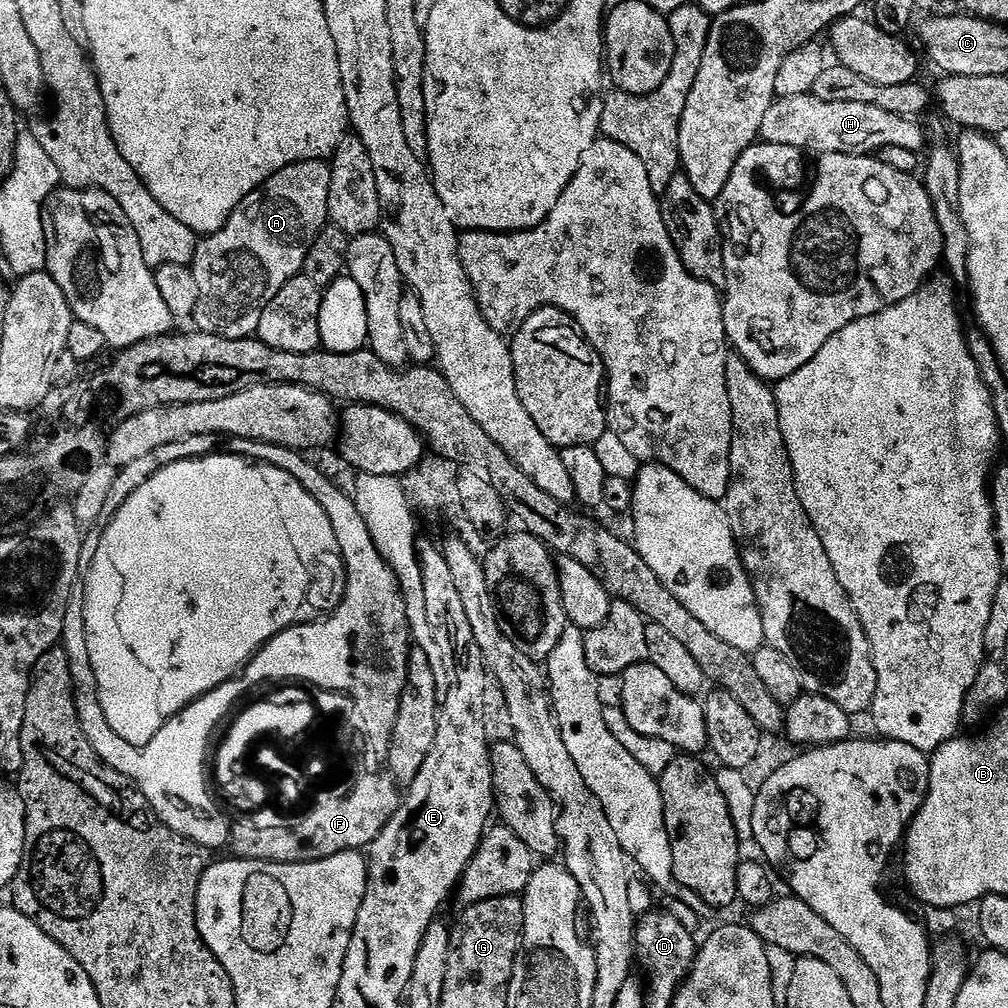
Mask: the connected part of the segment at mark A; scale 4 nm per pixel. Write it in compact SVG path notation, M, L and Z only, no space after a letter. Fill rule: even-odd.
M303 160L286 166L264 183L262 191L257 190L247 196L218 231L203 237L197 243L190 267L194 282L198 282L200 297L190 320L191 323L196 323L193 325L199 331L231 340L255 337L262 310L266 310L274 294L278 294L278 290L282 290L286 282L303 273L306 254L314 238L329 223L331 177L332 165L328 160Z

